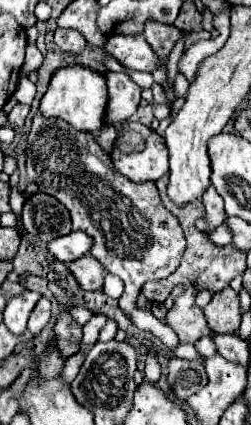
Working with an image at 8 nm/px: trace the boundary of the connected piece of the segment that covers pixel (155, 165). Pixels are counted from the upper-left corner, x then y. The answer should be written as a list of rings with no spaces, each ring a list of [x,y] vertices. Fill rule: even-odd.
[[[128,121],[127,125],[144,136],[144,150],[134,152],[134,154],[124,154],[118,148],[114,148],[112,162],[118,168],[118,172],[122,172],[128,180],[134,180],[134,182],[146,182],[146,180],[156,182],[162,176],[166,176],[170,170],[168,168],[168,150],[162,154],[160,144],[156,144],[154,138],[152,140],[146,138],[153,130],[139,121]]]

